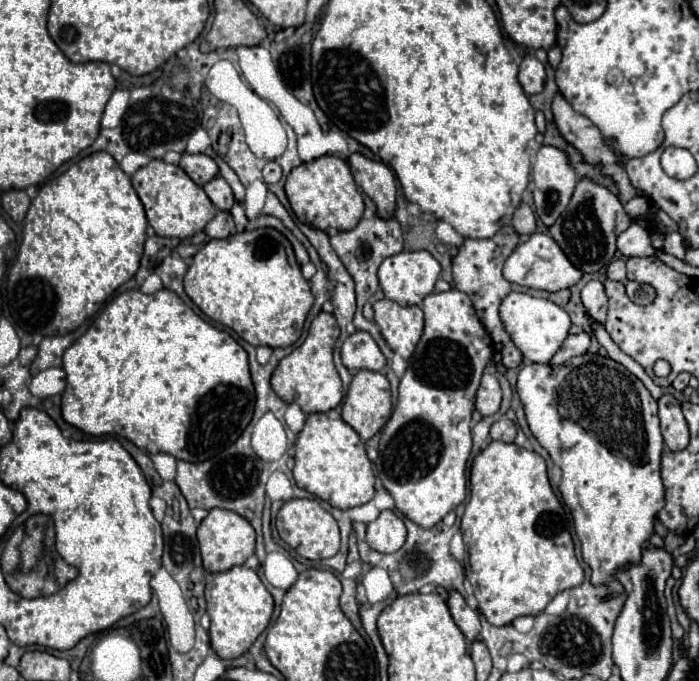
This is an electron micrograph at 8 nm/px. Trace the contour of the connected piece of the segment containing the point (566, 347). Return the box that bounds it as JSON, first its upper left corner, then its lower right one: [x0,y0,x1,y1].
[550,333,590,365]

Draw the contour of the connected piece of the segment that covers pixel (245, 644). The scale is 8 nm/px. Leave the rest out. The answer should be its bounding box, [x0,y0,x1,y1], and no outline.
[206,565,274,659]

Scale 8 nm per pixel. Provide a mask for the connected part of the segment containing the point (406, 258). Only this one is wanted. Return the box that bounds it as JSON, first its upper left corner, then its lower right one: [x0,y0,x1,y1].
[378,251,440,305]

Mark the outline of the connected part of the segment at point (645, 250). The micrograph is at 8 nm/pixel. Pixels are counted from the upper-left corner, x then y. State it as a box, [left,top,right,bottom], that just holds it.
[618,221,656,257]

